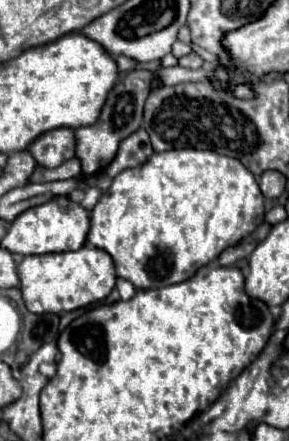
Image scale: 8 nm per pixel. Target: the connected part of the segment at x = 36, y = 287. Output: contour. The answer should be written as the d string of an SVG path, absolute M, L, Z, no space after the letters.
M82 247L68 253L28 255L18 265L20 291L28 311L32 313L62 313L74 311L98 301L104 301L116 283L114 263L106 251L96 247Z

